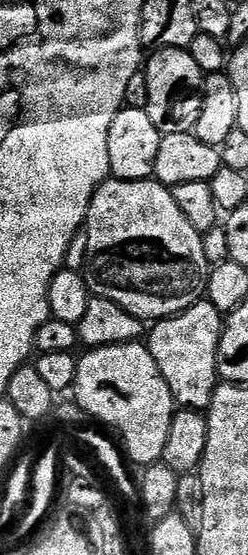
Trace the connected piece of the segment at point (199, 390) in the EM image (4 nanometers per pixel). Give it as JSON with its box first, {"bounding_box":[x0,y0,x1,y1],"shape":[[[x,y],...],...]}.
{"bounding_box":[147,301,223,412],"shape":[[[202,301],[191,305],[186,311],[170,315],[167,319],[158,319],[148,328],[147,346],[151,357],[155,357],[155,365],[159,365],[159,373],[163,381],[167,381],[167,389],[171,389],[171,397],[178,408],[187,411],[208,412],[213,394],[219,386],[217,374],[217,350],[221,340],[223,317],[215,305]]]}

